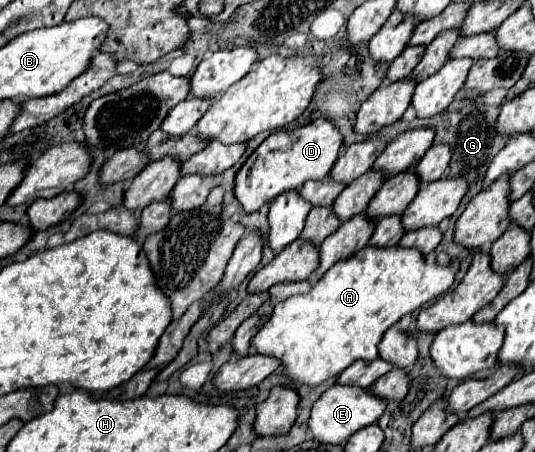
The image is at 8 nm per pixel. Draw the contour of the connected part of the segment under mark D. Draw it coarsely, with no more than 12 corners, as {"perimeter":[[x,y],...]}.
{"perimeter":[[316,119],[276,131],[236,173],[254,213],[284,191],[324,179],[342,137]]}

